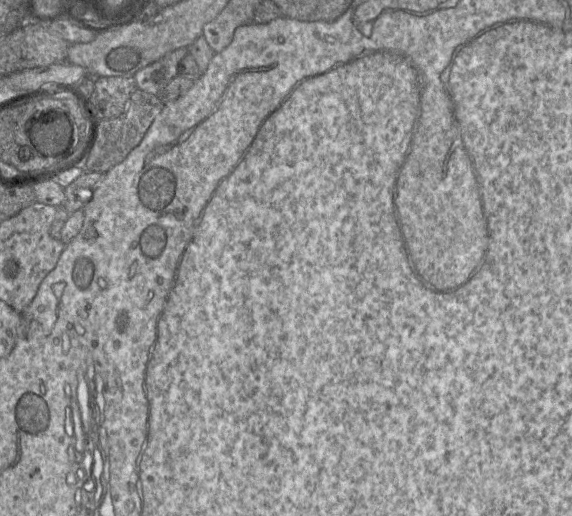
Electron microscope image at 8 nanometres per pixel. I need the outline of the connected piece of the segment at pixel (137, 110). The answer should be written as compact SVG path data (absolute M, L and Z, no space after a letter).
M136 88L122 115L113 119L100 120L94 148L89 158L83 162L84 169L89 172L106 173L112 167L121 163L140 144L154 119L163 108L164 103L156 95Z

